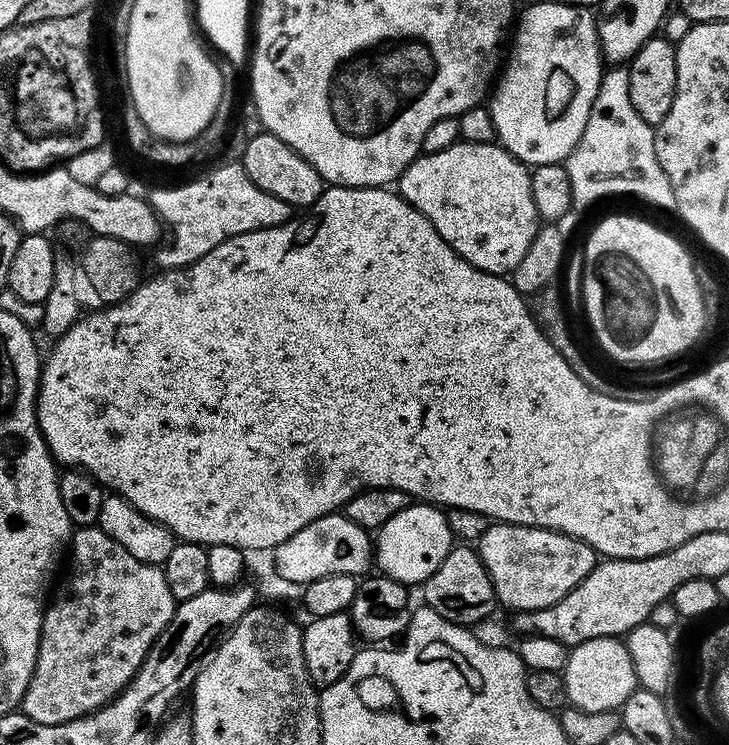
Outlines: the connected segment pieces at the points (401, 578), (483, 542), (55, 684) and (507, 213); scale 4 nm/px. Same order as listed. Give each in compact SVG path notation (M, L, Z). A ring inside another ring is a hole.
M412 502L402 509L390 522L386 522L374 536L374 560L379 571L405 586L423 585L434 570L454 547L454 537L448 517L439 507L428 502Z
M489 523L478 542L480 558L494 582L496 599L513 613L533 612L554 606L598 563L598 554L585 540L576 540L551 528L527 528L521 524Z
M98 526L76 528L73 531L66 568L67 564L68 573L65 574L60 589L58 589L59 584L55 589L55 592L57 591L56 597L53 600L51 597L50 603L44 610L44 621L42 622L40 641L38 642L38 658L34 666L34 674L30 678L30 686L26 686L26 694L22 705L25 716L30 717L34 722L42 722L43 724L61 724L62 722L76 720L79 716L89 716L91 712L97 712L99 708L112 701L117 692L122 691L132 681L134 674L142 666L145 658L148 657L148 652L152 649L152 643L156 641L158 634L162 634L162 630L166 630L170 618L174 618L178 603L174 598L174 594L170 594L170 586L166 586L166 574L163 567L138 562L138 558L134 558L134 554L129 554L124 547L118 546L118 542L114 542L114 538L107 536Z
M457 142L446 150L417 156L400 175L398 194L407 204L418 209L432 223L434 230L442 234L444 241L462 258L466 258L466 262L483 272L508 274L518 266L518 262L522 262L522 254L530 250L530 242L534 242L538 227L534 197L530 195L531 177L531 171L499 143Z

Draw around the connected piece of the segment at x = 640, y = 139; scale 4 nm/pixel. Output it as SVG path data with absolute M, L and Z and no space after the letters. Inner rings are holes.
M616 64L609 67L600 80L599 92L594 98L587 119L586 130L576 144L564 165L570 176L572 205L575 209L584 208L606 196L614 194L632 194L664 210L673 211L676 206L673 187L662 166L658 163L654 150L655 129L653 125L642 122L638 112L633 108L629 96L629 72L625 65Z

